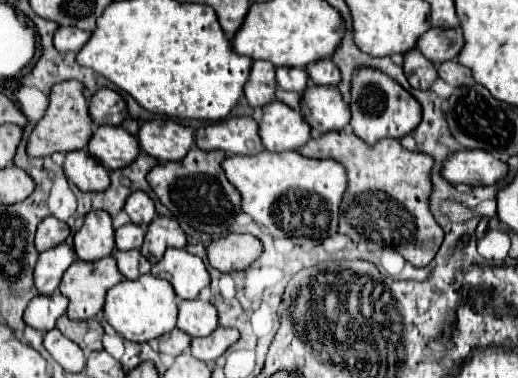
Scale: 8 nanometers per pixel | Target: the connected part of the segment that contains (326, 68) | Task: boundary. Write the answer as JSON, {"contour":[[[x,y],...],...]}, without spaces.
{"contour":[[[325,59],[323,63],[313,63],[309,69],[309,79],[315,83],[315,85],[325,85],[325,87],[337,87],[341,83],[341,71],[339,67],[331,61],[331,59]]]}

